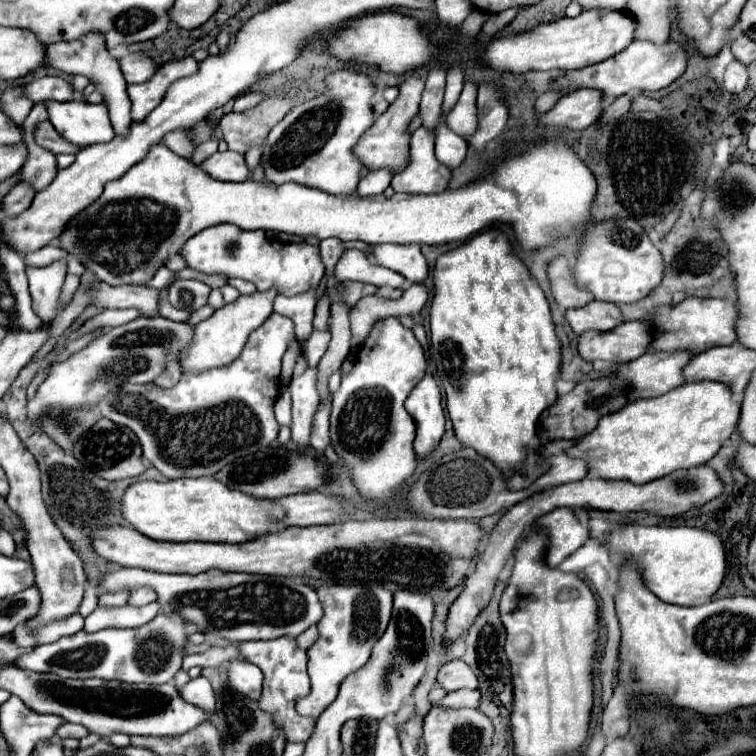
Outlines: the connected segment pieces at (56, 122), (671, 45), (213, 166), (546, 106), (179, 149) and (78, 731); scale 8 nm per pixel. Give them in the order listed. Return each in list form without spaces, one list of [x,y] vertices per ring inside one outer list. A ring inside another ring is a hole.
[[[45,100],[43,104],[55,130],[77,146],[109,142],[115,136],[109,122],[109,108],[105,104],[91,104],[85,100]]]
[[[635,40],[623,52],[619,52],[599,64],[587,66],[583,70],[567,72],[565,78],[561,78],[559,82],[553,84],[553,90],[565,90],[569,86],[597,88],[603,92],[605,98],[617,98],[631,90],[661,90],[661,88],[669,86],[671,82],[675,82],[685,72],[685,68],[687,68],[687,50],[683,44],[679,44],[675,40],[667,40],[661,46],[657,46],[653,42]]]
[[[215,152],[211,158],[207,158],[201,166],[207,174],[211,174],[215,180],[227,180],[227,182],[243,182],[251,178],[251,170],[245,164],[245,156],[237,152]]]
[[[570,90],[565,93],[556,93],[552,91],[545,92],[538,96],[535,108],[537,114],[541,115],[549,111],[563,96],[571,93]]]
[[[175,130],[175,132],[167,134],[167,136],[163,138],[163,142],[165,142],[165,146],[167,146],[169,150],[173,150],[175,154],[179,154],[179,156],[183,156],[183,158],[189,158],[191,152],[193,152],[193,144],[189,142],[189,138],[187,138],[185,132],[187,132],[187,130]]]
[[[65,722],[59,730],[57,730],[57,738],[85,738],[89,734],[89,730],[85,730],[85,726],[81,724],[71,724],[71,722]]]

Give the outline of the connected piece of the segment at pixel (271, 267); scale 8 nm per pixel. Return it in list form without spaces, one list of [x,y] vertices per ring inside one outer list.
[[[231,224],[211,226],[189,238],[181,250],[187,266],[207,274],[221,274],[225,278],[243,278],[257,286],[257,290],[267,290],[275,286],[285,296],[295,296],[309,288],[317,288],[325,266],[319,258],[319,248],[307,242],[283,244],[279,240],[267,238],[263,230],[239,230]]]

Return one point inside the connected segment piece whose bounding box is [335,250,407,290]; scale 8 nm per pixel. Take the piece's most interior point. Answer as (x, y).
(353, 265)

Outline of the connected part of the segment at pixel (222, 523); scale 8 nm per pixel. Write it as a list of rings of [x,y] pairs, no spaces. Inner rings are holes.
[[[179,478],[167,482],[133,482],[121,498],[123,522],[147,538],[165,542],[247,542],[263,532],[281,528],[271,524],[271,516],[281,518],[273,500],[257,500],[237,490],[229,490],[215,478]]]

